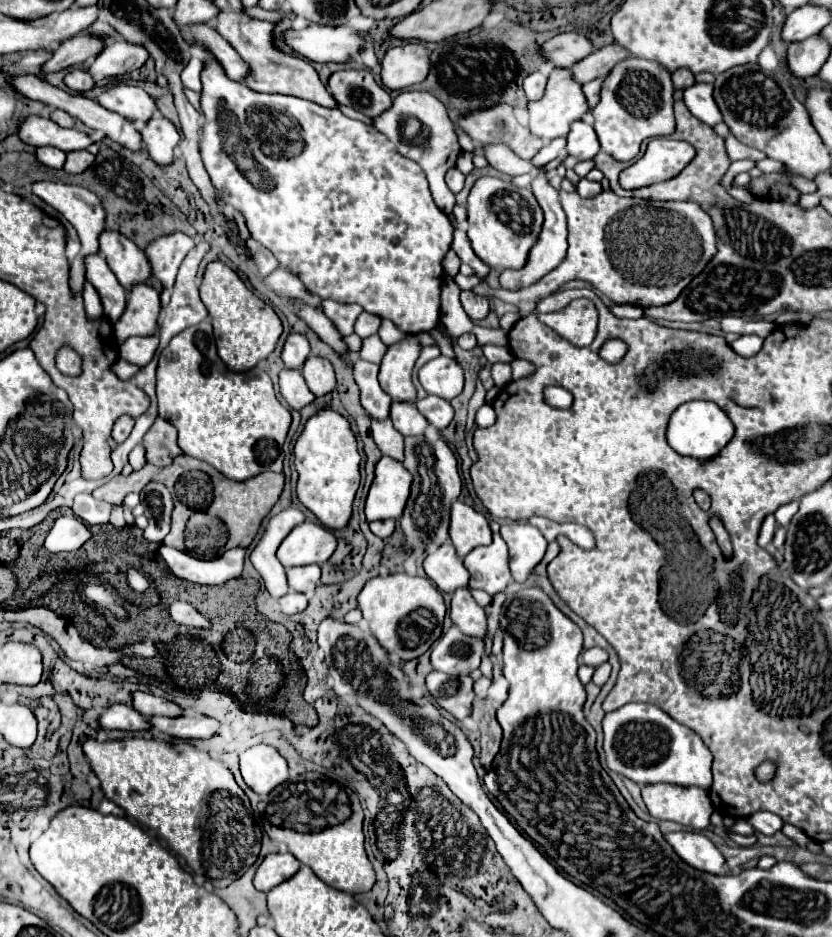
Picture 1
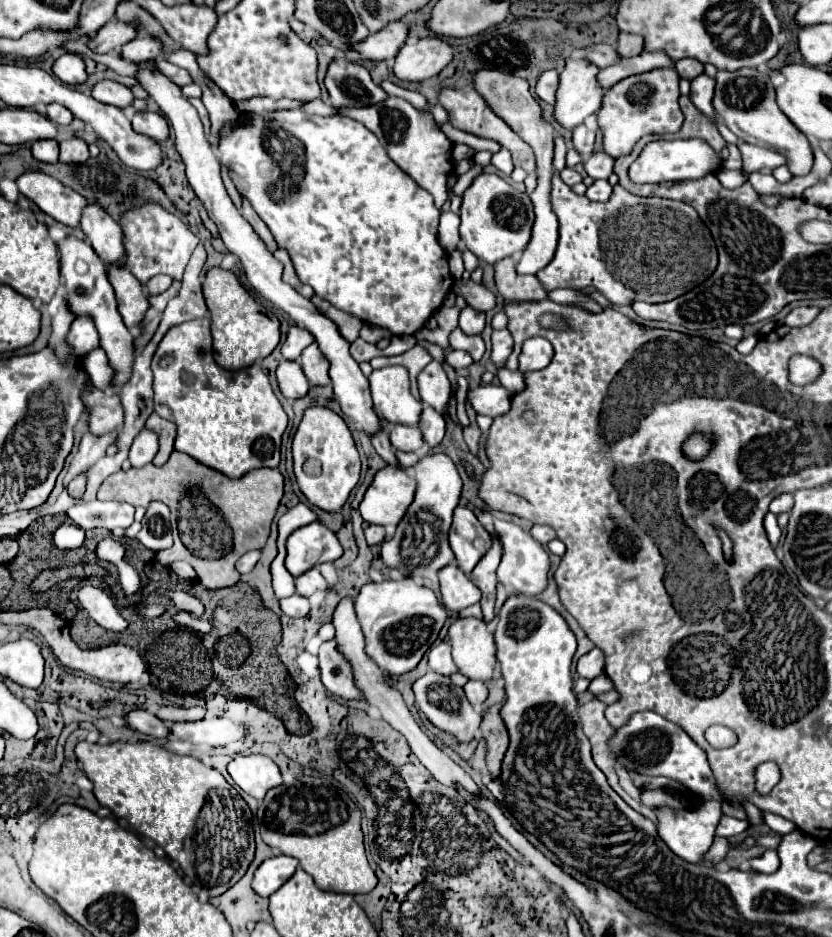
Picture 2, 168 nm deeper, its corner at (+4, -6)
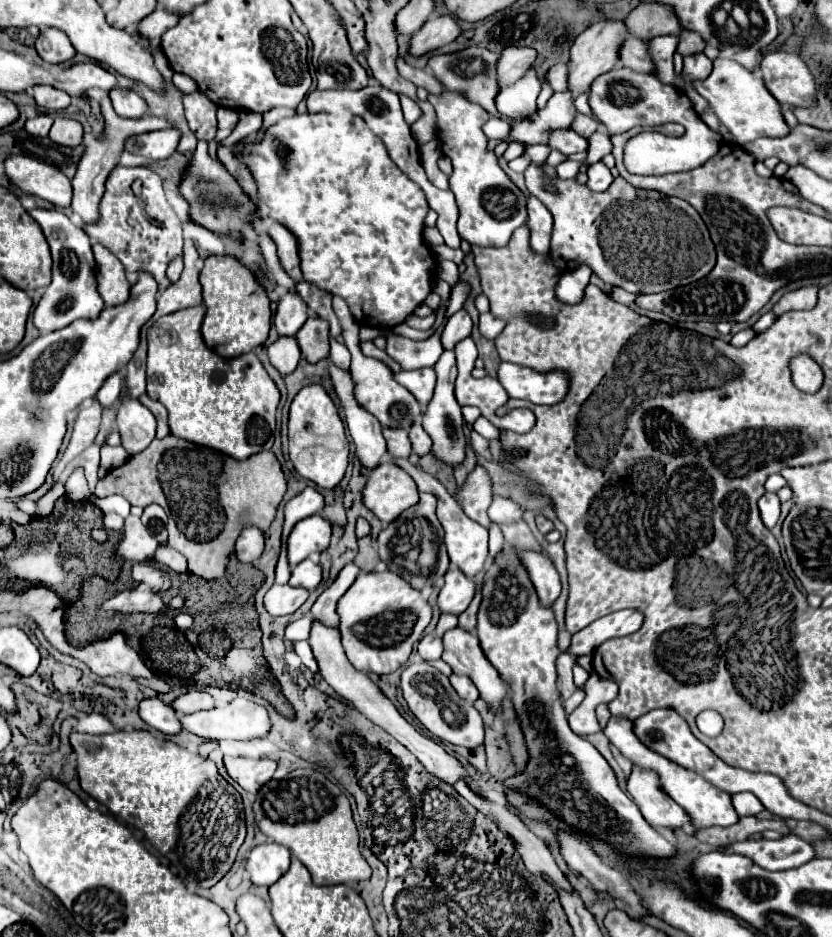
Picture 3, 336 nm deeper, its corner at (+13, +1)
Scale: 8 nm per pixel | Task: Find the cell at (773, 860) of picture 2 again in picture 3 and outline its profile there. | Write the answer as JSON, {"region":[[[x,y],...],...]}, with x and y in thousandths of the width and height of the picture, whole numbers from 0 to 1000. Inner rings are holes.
{"region":[[[945,891],[938,898],[897,895],[897,898],[885,898],[875,904],[882,910],[901,915],[906,921],[911,921],[913,925],[918,925],[923,930],[954,927],[981,915],[978,904],[974,900],[969,900],[966,895],[962,895],[959,891]]]}

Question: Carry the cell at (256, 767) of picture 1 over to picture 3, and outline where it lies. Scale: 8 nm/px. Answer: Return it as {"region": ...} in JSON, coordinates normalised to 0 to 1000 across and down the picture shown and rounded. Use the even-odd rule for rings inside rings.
{"region":[[[269,808],[274,827],[296,844],[310,846],[310,842],[329,829],[332,812],[327,810],[293,810],[293,808]]]}

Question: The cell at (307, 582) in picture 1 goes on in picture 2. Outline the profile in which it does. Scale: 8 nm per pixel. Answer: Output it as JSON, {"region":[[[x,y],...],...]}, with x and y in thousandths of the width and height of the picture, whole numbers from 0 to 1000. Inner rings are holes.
{"region":[[[374,606],[374,608],[369,608],[355,617],[355,632],[359,636],[371,638],[379,632],[391,632],[391,630],[393,630],[393,621],[388,619],[383,606]]]}

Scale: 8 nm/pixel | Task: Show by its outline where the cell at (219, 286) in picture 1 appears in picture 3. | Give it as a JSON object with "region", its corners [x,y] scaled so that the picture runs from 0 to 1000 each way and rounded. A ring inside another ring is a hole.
{"region":[[[255,272],[245,279],[245,285],[240,289],[240,302],[248,326],[243,360],[255,375],[267,381],[286,381],[322,362],[327,338],[325,319],[300,285],[296,285],[279,272]]]}

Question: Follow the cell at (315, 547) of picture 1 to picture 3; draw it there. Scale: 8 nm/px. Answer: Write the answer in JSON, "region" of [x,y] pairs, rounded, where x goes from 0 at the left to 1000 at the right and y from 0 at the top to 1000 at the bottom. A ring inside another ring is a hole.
{"region":[[[375,550],[356,558],[356,562],[346,573],[349,605],[365,599],[373,590],[389,588],[397,582],[397,573],[399,573],[399,560],[385,550]]]}

